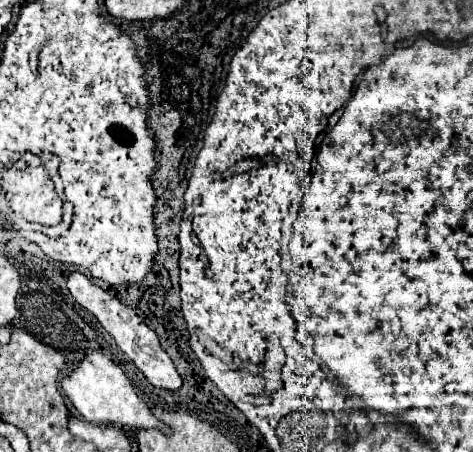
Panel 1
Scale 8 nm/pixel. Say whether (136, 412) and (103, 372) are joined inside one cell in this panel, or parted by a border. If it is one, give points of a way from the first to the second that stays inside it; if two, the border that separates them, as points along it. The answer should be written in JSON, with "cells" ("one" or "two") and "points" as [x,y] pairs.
{"cells":"one","points":[[109,400]]}

